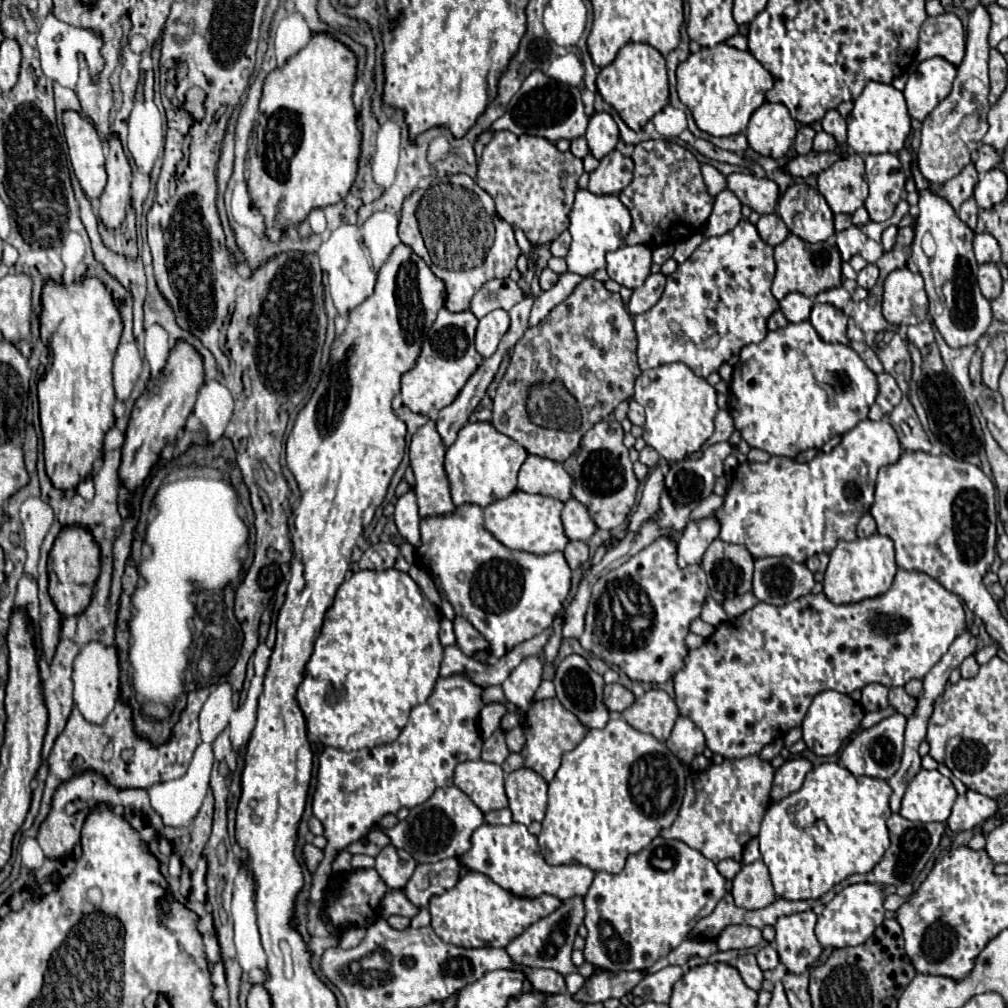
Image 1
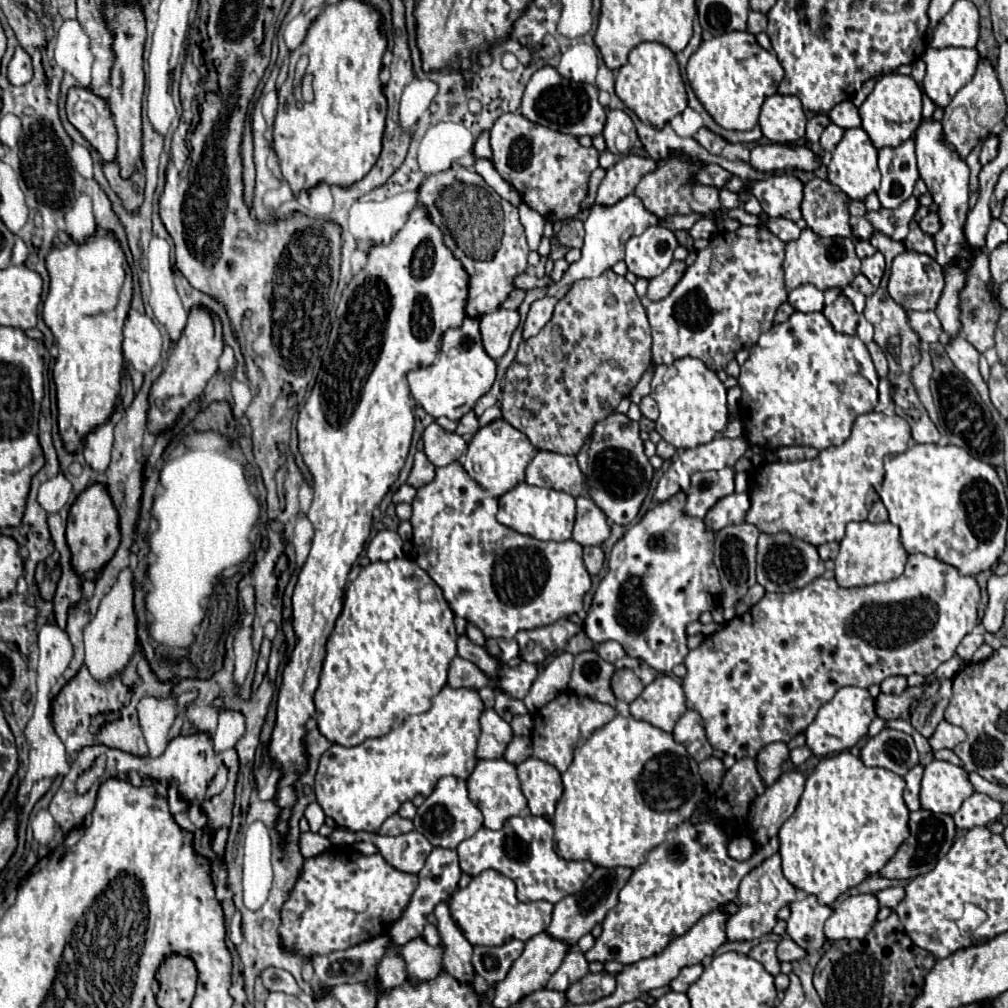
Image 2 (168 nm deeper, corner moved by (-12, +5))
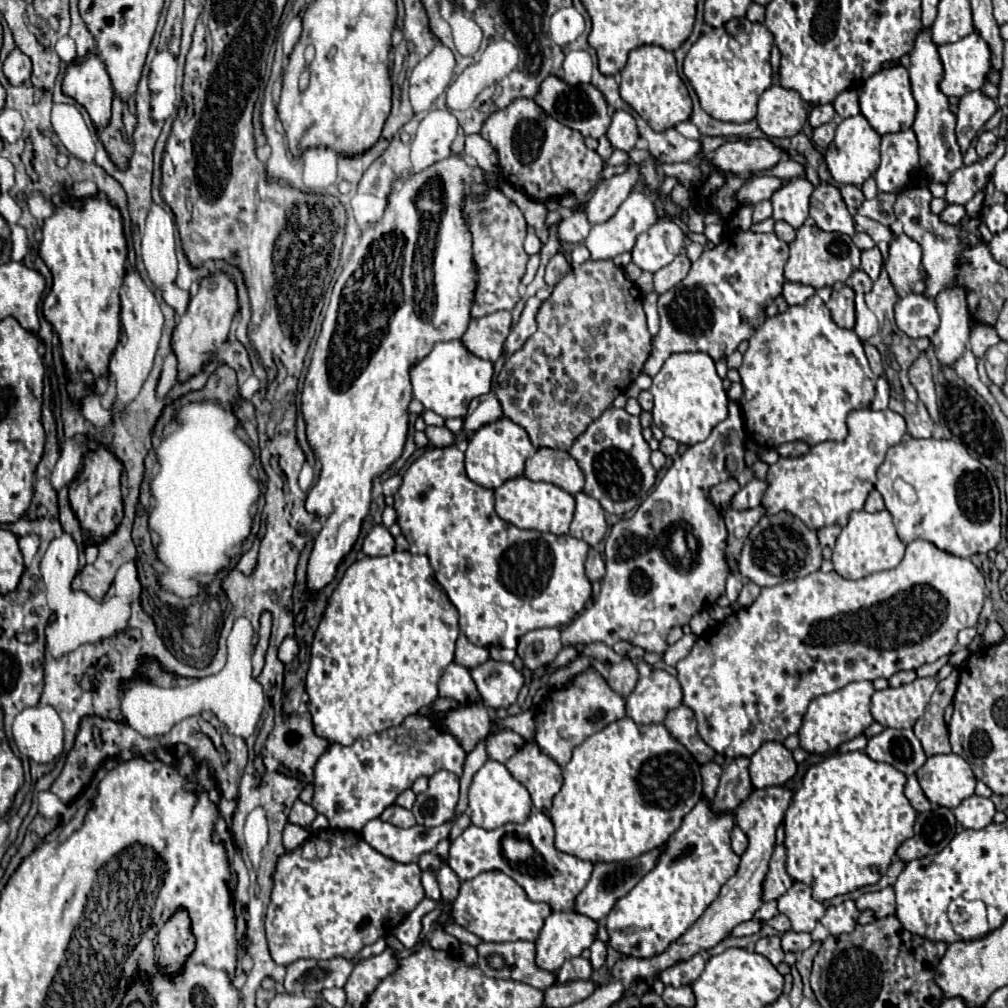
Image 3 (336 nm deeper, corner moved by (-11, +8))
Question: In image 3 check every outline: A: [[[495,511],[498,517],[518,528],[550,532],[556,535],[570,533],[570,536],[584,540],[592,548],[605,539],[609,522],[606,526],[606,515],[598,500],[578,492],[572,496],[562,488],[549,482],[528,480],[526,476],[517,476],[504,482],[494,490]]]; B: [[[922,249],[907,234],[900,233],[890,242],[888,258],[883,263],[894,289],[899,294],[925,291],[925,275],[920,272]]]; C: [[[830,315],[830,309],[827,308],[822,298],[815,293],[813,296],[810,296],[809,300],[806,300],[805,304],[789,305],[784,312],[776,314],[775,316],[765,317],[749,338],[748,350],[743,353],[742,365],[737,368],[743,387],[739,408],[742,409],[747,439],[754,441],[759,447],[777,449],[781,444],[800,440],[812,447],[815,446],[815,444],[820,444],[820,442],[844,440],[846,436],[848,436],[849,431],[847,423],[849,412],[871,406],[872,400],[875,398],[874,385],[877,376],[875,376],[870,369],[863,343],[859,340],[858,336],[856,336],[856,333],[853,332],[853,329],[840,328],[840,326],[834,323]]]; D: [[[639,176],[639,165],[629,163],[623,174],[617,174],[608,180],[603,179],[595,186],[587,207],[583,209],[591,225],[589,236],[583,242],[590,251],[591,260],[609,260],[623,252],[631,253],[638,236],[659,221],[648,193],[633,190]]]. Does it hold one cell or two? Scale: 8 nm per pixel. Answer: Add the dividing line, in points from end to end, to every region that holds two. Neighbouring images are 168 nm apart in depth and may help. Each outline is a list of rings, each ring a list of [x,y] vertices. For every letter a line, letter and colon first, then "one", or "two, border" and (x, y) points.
A: two, border (574, 496), (574, 510), (568, 527), (569, 532)
B: one
C: one
D: two, border (633, 190), (608, 219), (591, 225)

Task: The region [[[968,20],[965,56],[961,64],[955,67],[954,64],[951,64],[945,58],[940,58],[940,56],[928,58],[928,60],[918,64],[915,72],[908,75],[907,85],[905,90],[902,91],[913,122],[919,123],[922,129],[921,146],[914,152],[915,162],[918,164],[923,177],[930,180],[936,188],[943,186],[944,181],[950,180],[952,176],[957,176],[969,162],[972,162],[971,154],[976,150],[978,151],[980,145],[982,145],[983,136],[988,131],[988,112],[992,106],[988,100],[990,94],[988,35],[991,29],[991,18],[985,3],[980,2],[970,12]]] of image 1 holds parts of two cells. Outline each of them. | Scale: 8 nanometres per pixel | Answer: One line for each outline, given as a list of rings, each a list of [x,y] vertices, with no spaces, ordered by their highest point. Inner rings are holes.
[[[980,2],[970,12],[968,20],[965,56],[961,64],[956,66],[958,72],[951,93],[920,124],[921,146],[914,152],[915,162],[923,177],[930,180],[936,188],[943,186],[944,181],[950,180],[952,176],[957,176],[969,162],[972,162],[971,154],[978,151],[983,136],[988,131],[988,112],[992,106],[988,100],[990,94],[988,35],[991,18],[985,3]]]
[[[940,56],[928,58],[928,60],[918,65],[917,70],[911,73],[911,75],[908,75],[908,79],[906,80],[907,85],[902,92],[913,122],[922,124],[925,117],[929,115],[941,101],[949,96],[958,70],[954,64],[951,64],[951,62],[945,60],[945,58],[940,58]]]

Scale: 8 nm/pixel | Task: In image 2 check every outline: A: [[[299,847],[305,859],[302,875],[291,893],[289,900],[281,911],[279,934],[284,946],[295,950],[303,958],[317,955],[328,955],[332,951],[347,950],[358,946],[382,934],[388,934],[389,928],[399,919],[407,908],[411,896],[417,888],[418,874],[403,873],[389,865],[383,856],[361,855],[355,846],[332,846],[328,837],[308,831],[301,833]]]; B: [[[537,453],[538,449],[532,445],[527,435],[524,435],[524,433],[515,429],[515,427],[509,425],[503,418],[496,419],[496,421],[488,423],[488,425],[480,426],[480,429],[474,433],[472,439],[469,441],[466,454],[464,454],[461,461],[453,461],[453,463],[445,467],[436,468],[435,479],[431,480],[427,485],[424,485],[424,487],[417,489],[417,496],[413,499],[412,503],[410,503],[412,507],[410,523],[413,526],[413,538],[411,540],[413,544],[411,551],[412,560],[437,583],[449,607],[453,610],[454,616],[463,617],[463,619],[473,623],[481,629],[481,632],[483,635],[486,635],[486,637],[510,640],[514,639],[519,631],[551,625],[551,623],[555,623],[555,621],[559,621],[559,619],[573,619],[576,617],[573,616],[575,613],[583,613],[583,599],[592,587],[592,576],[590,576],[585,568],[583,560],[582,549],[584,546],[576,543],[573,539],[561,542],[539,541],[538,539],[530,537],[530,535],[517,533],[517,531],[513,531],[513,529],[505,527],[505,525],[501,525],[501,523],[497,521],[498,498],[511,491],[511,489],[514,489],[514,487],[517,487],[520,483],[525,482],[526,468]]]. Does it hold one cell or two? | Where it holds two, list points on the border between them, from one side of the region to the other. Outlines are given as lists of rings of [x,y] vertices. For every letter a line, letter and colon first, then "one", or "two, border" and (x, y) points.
A: two, border (331, 847), (318, 854), (305, 860)
B: two, border (461, 461), (461, 466), (464, 470), (492, 496), (497, 498)

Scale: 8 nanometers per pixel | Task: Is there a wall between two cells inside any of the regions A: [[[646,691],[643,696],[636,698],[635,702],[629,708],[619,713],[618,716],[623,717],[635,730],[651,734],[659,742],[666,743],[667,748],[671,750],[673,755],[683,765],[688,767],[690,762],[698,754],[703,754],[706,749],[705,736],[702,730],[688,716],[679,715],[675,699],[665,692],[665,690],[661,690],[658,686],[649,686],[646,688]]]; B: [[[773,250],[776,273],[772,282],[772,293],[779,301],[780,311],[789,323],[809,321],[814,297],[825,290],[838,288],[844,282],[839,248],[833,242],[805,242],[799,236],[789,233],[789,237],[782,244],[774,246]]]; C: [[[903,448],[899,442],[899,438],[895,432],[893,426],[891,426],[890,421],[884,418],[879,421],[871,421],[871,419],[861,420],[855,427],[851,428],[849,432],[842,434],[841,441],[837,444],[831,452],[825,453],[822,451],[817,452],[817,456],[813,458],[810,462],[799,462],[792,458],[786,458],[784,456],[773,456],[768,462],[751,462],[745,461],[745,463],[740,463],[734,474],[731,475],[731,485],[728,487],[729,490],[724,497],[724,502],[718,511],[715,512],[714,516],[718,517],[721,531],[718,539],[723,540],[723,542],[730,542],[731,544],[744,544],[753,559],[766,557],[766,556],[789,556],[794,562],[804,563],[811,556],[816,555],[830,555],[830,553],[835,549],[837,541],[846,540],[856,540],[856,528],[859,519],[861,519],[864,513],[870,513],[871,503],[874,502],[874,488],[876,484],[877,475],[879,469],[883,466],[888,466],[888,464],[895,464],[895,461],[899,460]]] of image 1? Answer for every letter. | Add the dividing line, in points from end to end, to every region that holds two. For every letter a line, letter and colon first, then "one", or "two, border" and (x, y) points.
A: two, border (680, 715), (674, 721), (670, 734), (665, 740), (666, 742)
B: two, border (813, 299), (799, 291), (791, 291), (779, 301)
C: one

